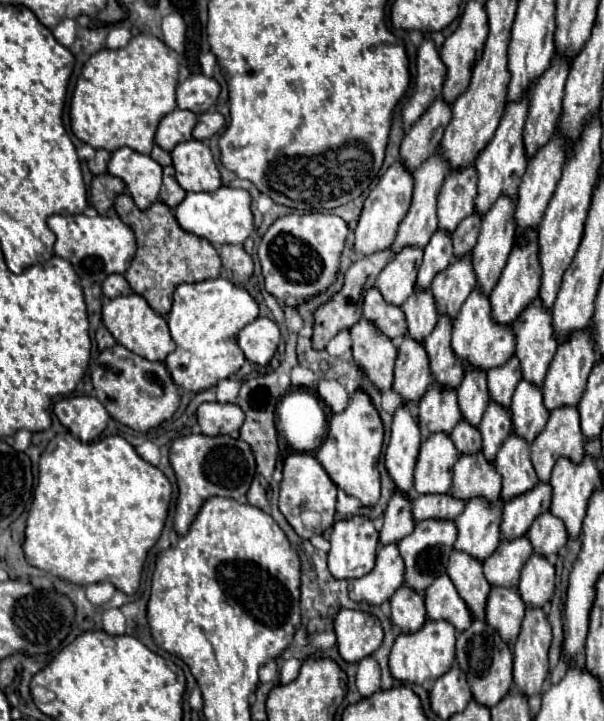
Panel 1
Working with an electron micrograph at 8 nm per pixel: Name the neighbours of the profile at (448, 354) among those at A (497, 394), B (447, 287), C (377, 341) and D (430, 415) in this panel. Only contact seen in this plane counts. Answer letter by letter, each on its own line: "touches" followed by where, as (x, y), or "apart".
A: apart
B: touches (446, 314)
C: apart
D: touches (442, 385)

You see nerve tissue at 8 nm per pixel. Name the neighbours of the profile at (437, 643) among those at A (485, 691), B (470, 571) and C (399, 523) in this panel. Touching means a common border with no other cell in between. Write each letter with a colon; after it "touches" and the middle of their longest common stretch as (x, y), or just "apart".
A: touches (454, 648)
B: apart
C: apart

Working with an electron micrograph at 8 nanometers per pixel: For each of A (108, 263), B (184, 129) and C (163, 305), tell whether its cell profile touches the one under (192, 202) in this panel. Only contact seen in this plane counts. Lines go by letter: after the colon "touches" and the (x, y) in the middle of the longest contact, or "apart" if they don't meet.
A: apart
B: apart
C: touches (193, 233)

